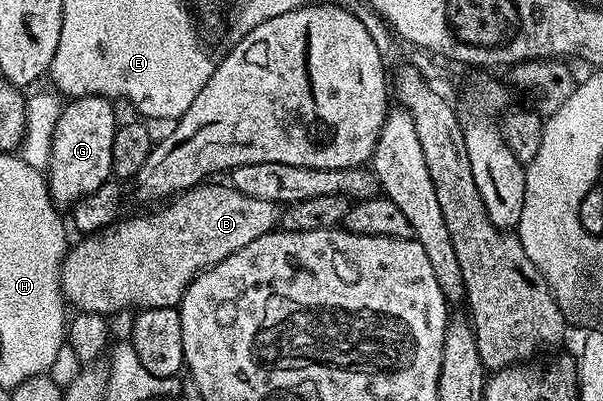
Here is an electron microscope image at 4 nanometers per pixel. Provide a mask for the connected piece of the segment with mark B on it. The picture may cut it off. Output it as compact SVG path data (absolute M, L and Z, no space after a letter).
M201 184L199 186L193 186L191 190L177 193L163 208L153 209L156 210L153 214L144 214L141 218L126 219L127 217L125 217L123 220L117 221L111 228L105 229L95 236L81 237L79 239L81 242L78 243L77 246L75 243L75 245L69 249L68 253L64 256L64 262L60 265L60 290L64 293L65 303L67 303L69 307L76 306L72 308L86 314L102 314L105 316L112 316L115 310L124 310L127 306L136 306L135 308L179 307L186 288L194 281L200 271L206 270L209 266L218 264L222 260L226 260L226 256L238 252L238 248L246 248L246 244L258 240L258 236L271 234L273 230L279 227L282 210L277 203L271 202L270 200L254 200L250 196L242 196L242 192L238 192L231 184L224 184L224 186L208 185L209 184Z

